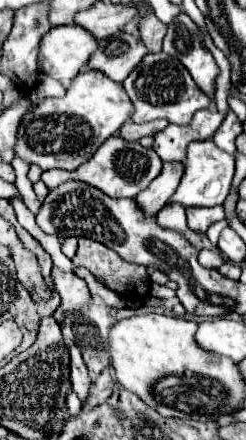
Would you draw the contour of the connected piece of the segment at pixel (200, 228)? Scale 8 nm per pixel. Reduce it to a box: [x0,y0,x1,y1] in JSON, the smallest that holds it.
[186,206,224,234]

